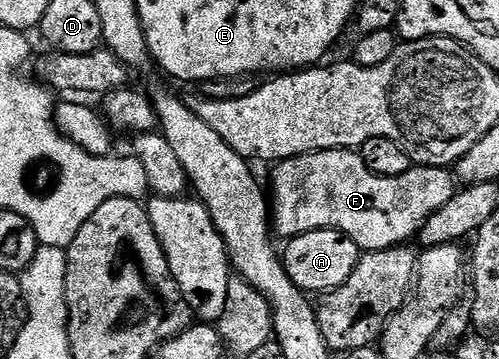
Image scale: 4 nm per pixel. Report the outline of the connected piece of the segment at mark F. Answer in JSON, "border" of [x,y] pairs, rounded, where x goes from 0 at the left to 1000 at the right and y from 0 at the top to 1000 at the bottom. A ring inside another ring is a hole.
{"border":[[[703,412],[645,418],[563,446],[545,479],[541,613],[569,663],[673,635],[729,702],[792,691],[836,655],[852,618],[918,532],[898,468],[828,462],[798,496],[749,485]]]}

